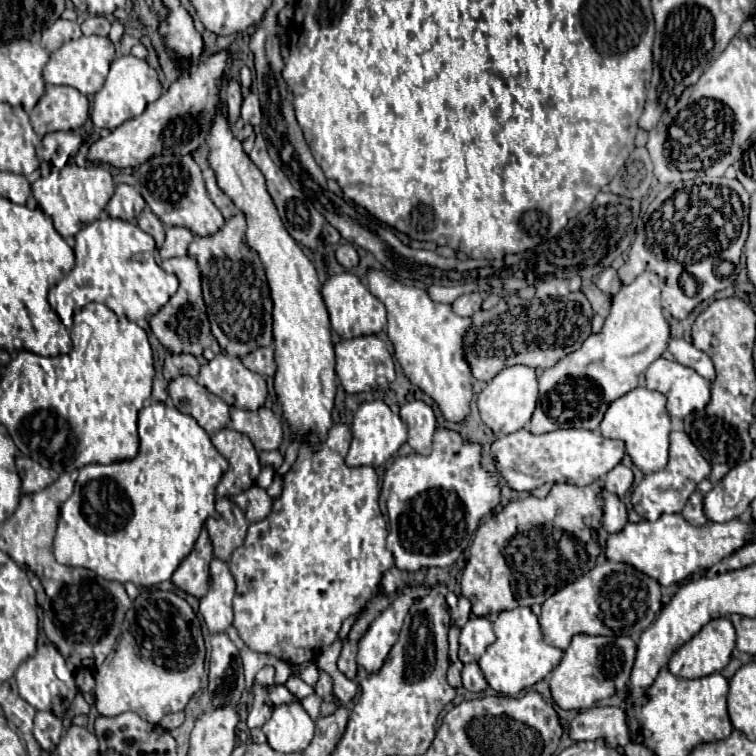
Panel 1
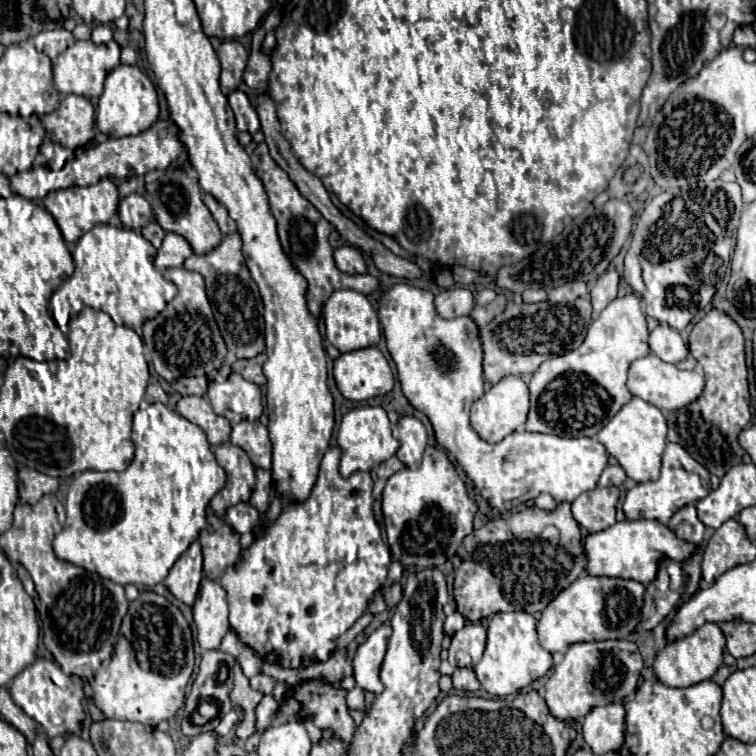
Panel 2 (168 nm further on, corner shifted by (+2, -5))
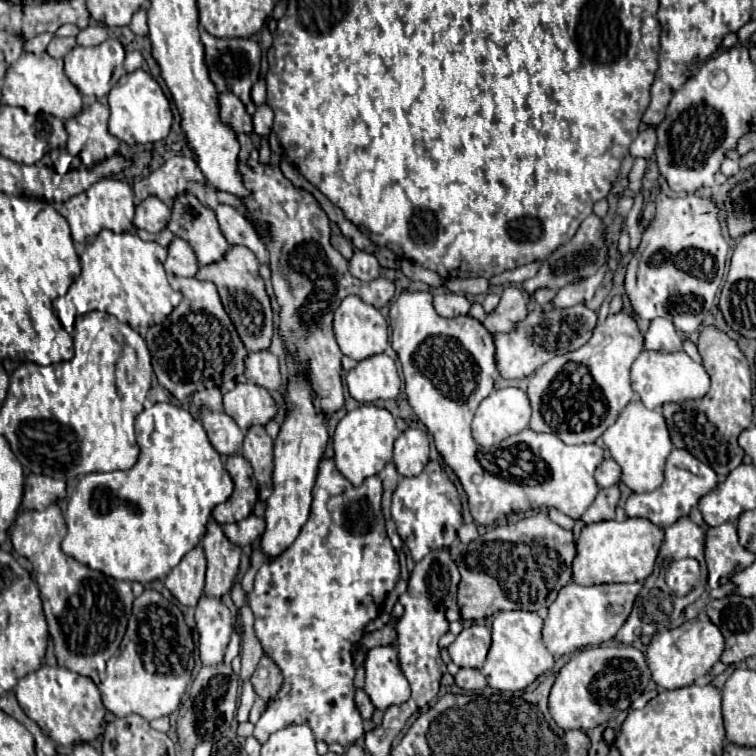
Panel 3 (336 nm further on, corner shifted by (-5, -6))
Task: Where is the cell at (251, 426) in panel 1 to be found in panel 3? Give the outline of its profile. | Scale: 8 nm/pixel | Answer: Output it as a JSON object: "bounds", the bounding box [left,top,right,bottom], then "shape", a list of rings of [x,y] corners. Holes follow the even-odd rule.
{"bounds":[241,427,273,487],"shape":[[[251,427],[245,435],[241,455],[251,463],[259,487],[271,487],[273,475],[273,439],[265,427]]]}

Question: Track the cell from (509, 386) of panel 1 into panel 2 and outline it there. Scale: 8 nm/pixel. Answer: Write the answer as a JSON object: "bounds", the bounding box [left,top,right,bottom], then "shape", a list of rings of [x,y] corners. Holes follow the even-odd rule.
{"bounds":[470,376,530,442],"shape":[[[504,376],[504,380],[494,384],[488,392],[484,392],[482,398],[478,398],[474,402],[470,424],[480,434],[480,438],[484,438],[486,442],[500,442],[508,434],[524,428],[526,416],[528,416],[528,406],[530,406],[528,400],[530,400],[530,396],[528,396],[526,382],[520,376]]]}

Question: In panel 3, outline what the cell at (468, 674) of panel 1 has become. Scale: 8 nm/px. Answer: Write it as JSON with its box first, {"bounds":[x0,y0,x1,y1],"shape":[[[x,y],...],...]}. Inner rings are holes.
{"bounds":[455,669,487,689],"shape":[[[459,669],[455,675],[455,685],[461,689],[483,689],[487,681],[479,669]]]}

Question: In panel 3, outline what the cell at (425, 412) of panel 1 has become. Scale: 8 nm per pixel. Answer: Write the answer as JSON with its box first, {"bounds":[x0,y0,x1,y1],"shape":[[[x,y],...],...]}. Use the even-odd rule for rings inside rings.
{"bounds":[393,429,429,477],"shape":[[[405,429],[395,441],[393,463],[399,475],[413,477],[429,463],[429,439],[421,429]]]}

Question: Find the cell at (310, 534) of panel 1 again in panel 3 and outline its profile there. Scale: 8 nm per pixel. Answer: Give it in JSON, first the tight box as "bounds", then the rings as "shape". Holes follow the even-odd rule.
{"bounds":[249,459,399,747],"shape":[[[323,459],[313,489],[309,521],[303,525],[295,543],[277,559],[265,561],[255,577],[255,589],[249,593],[249,607],[255,613],[255,635],[265,655],[269,655],[283,673],[281,689],[255,723],[253,737],[259,743],[265,743],[269,735],[293,723],[309,725],[315,741],[325,741],[327,745],[339,743],[349,747],[365,733],[363,719],[355,707],[355,665],[351,649],[363,637],[367,623],[377,619],[387,593],[399,581],[399,559],[385,531],[381,493],[383,487],[377,477],[369,477],[355,487],[337,471],[333,459]]]}

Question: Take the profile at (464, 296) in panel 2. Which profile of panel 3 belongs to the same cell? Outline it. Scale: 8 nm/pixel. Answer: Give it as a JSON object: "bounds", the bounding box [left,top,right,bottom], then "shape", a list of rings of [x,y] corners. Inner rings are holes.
{"bounds":[433,293,471,317],"shape":[[[443,293],[433,297],[433,307],[441,317],[457,317],[457,315],[467,315],[471,303],[465,299],[465,295]]]}

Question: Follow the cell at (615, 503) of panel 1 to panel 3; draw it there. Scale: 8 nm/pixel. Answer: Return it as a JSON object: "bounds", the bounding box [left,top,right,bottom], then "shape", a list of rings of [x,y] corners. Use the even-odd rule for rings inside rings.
{"bounds":[583,487,619,523],"shape":[[[607,487],[607,489],[599,489],[593,505],[583,513],[583,521],[585,523],[597,523],[597,521],[605,521],[605,519],[613,519],[615,517],[615,505],[619,501],[619,489]]]}

